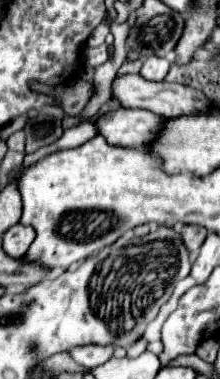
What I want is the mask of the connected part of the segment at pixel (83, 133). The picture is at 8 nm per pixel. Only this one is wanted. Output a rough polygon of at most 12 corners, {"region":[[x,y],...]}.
{"region":[[95,122],[65,130],[51,146],[27,154],[21,168],[35,164],[53,152],[77,148],[97,136]]}

